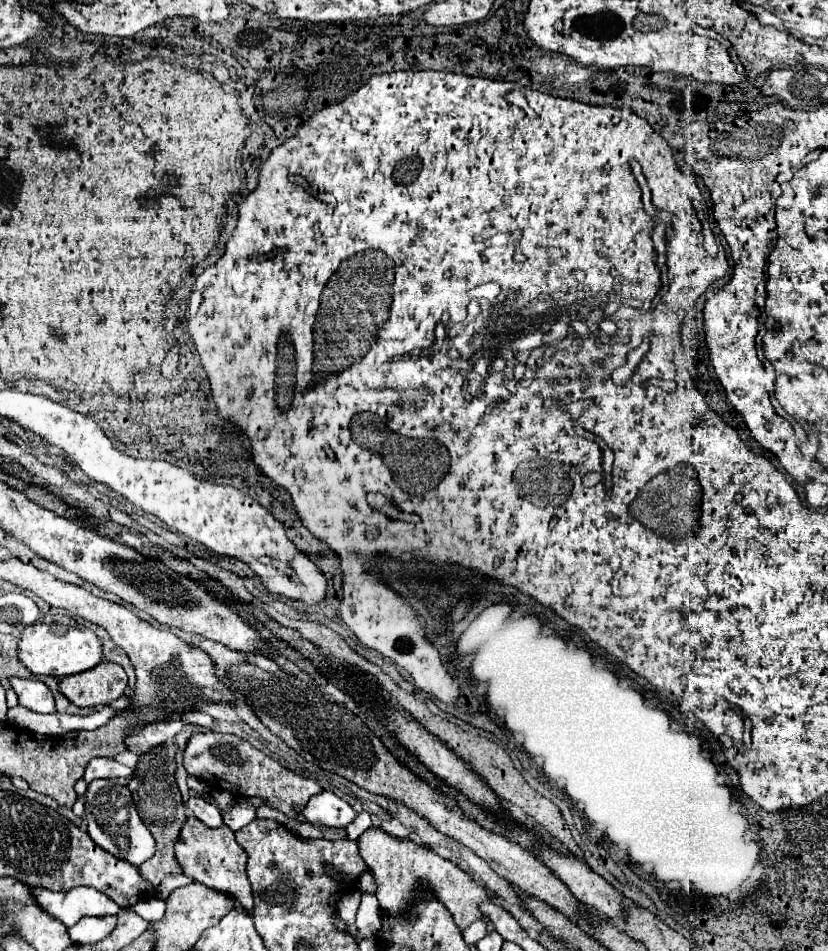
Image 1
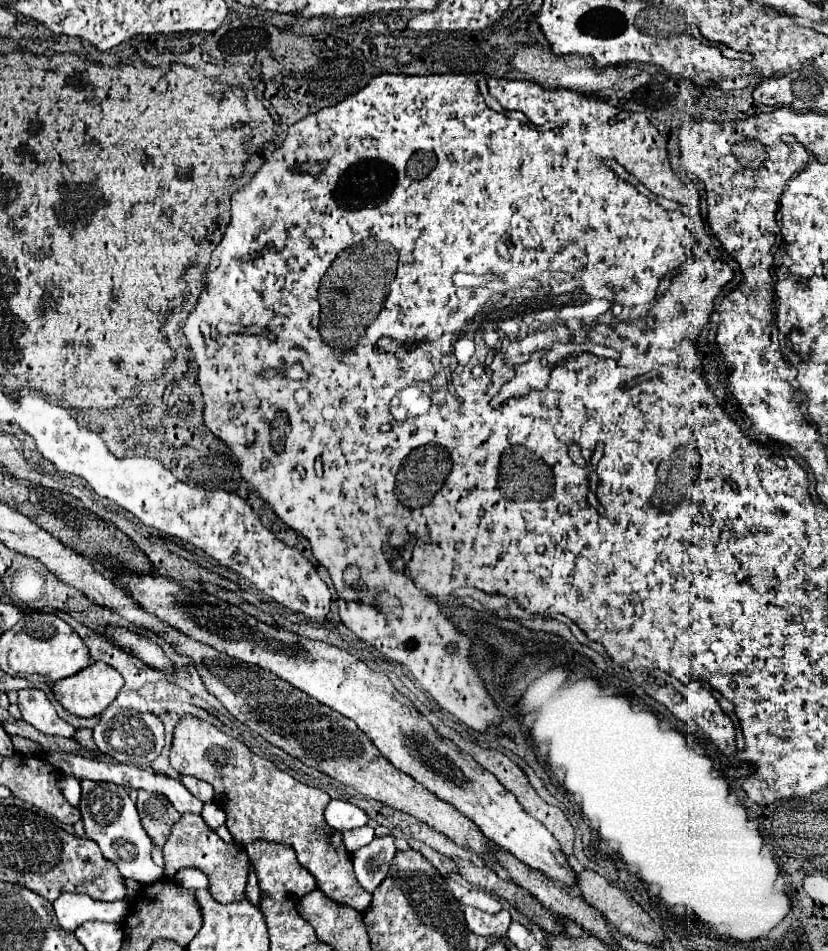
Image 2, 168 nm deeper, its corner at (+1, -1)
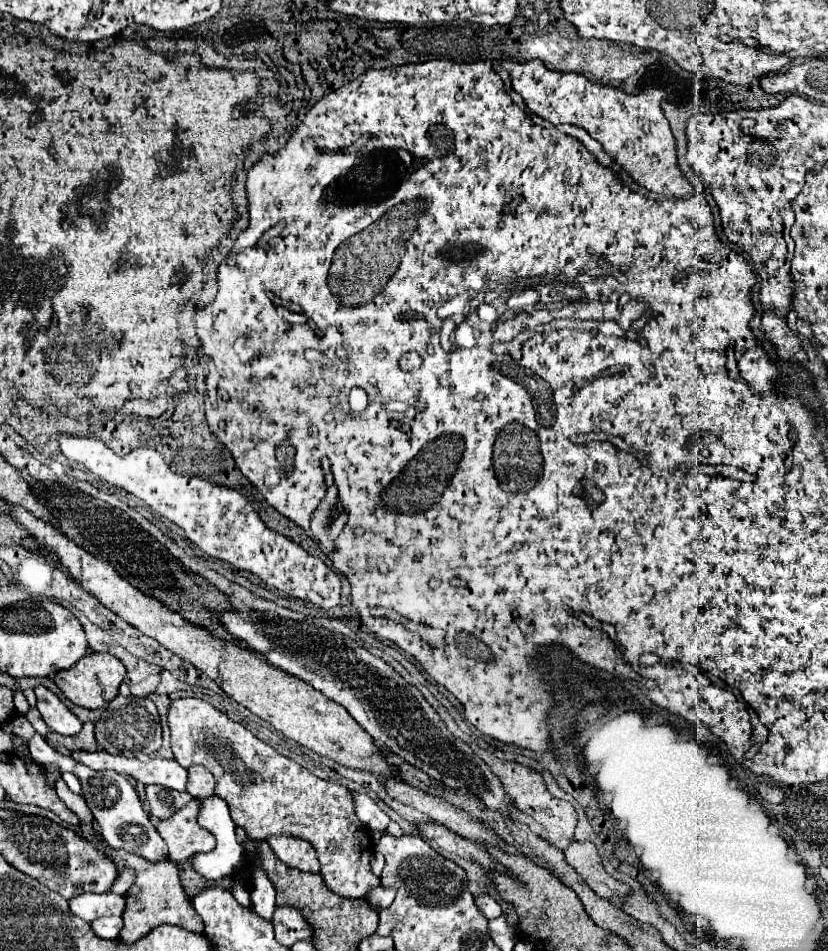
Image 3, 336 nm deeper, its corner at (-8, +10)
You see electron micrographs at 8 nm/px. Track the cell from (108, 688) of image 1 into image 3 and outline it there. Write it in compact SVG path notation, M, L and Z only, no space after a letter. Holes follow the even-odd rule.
M88 653L74 667L58 671L54 681L60 687L60 691L66 695L66 699L70 699L74 705L100 709L102 705L110 703L118 695L118 687L124 681L124 677L126 677L124 665L110 653Z

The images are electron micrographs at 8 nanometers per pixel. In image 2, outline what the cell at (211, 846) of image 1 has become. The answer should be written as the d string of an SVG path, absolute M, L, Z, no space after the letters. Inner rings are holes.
M183 814L171 828L171 834L163 846L163 870L167 878L173 878L175 872L179 872L181 868L193 866L199 868L201 872L205 872L211 880L211 896L221 902L221 904L229 904L229 902L237 902L245 898L245 884L247 884L247 854L243 850L243 846L239 846L237 842L233 844L225 844L215 832L211 832L207 828L207 824L203 822L203 818L199 814Z

